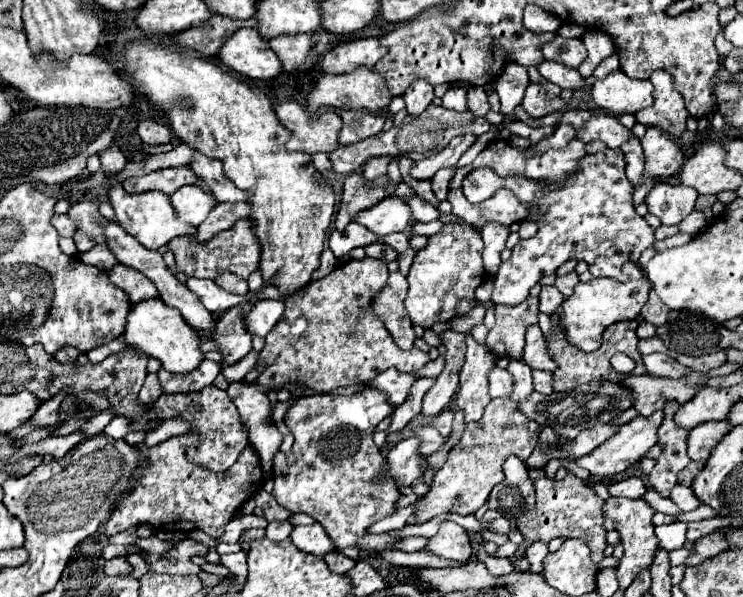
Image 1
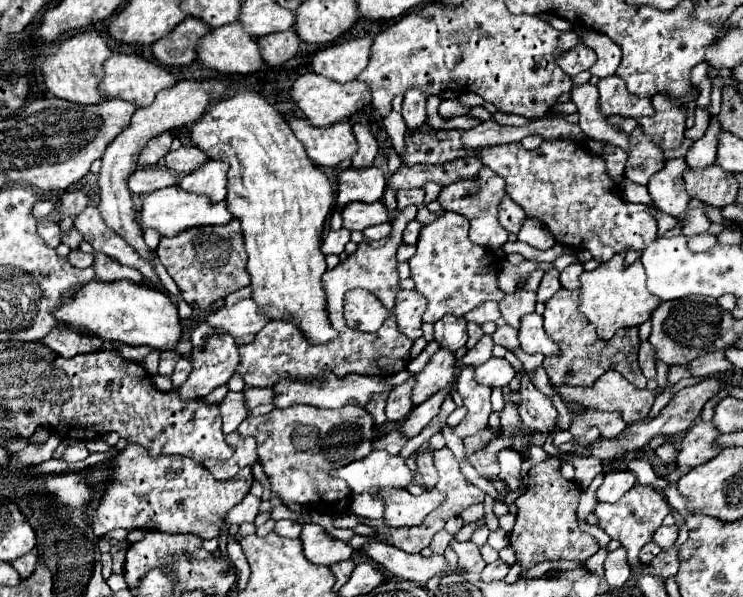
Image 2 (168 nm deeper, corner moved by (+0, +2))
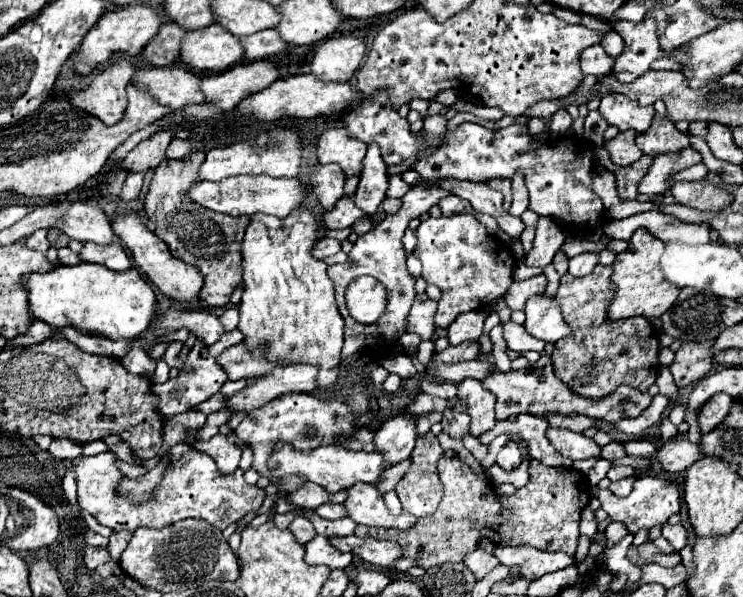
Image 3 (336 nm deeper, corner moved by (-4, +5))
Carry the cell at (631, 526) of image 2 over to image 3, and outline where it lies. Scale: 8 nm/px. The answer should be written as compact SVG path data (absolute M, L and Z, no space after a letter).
M641 475L637 479L637 483L633 485L633 491L625 499L613 495L609 489L597 489L597 487L593 489L593 497L599 499L601 507L609 513L609 517L613 521L623 521L629 533L637 533L641 529L651 529L655 525L663 525L663 523L667 523L667 519L673 513L679 513L679 507L681 507L677 485L669 479L651 477L651 475Z

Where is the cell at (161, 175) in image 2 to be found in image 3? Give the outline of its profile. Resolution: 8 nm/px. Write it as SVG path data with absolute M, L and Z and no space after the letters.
M131 173L127 177L127 181L125 181L125 185L123 185L121 199L125 203L131 203L131 201L135 201L139 197L141 189L143 189L143 173Z

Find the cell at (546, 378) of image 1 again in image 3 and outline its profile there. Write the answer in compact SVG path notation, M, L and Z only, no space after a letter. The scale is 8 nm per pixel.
M507 321L503 325L503 337L507 341L507 347L511 351L517 351L517 353L523 353L523 351L539 351L539 353L543 353L543 347L545 347L543 341L533 339L525 331L523 325L515 325L513 321Z

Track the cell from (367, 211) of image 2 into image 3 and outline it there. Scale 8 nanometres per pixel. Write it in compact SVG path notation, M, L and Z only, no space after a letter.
M343 197L341 201L337 201L333 211L325 213L323 221L325 221L327 229L345 229L363 217L369 217L369 215L365 211L361 211L351 197Z

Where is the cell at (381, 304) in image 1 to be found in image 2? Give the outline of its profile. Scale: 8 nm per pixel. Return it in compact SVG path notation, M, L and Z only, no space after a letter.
M401 290L397 294L397 308L393 308L393 314L397 316L397 324L399 324L399 330L415 340L421 336L421 316L427 308L427 300L419 294L419 292L413 292L413 290Z

